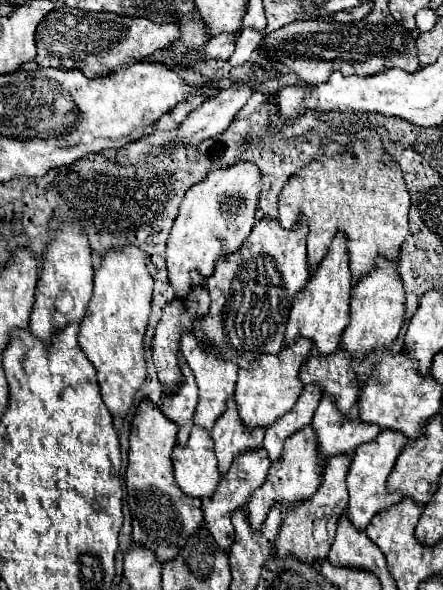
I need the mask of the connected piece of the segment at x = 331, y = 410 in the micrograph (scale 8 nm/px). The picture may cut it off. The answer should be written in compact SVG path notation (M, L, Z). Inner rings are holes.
M330 397L320 399L320 405L312 419L312 427L318 435L318 451L324 461L340 453L352 455L358 445L376 439L376 435L380 433L378 425L368 425L366 421L342 415L332 405Z

